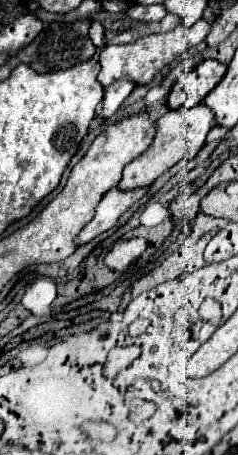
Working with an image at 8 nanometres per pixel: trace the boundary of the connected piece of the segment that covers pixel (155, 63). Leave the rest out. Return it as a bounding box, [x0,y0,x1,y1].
[98,28,188,88]

